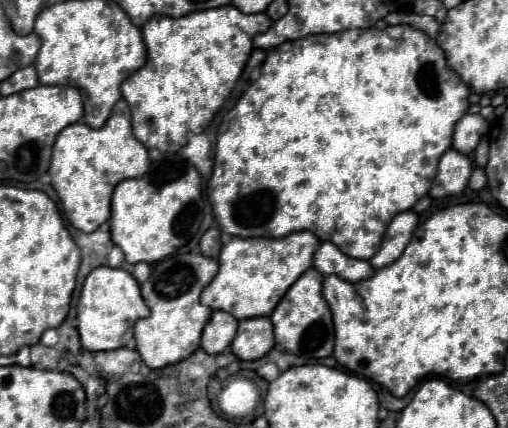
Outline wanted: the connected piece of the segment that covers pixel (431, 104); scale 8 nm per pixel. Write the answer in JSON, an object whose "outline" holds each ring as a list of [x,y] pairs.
{"outline":[[[388,26],[386,30],[354,28],[336,34],[314,34],[280,44],[278,48],[268,52],[260,76],[248,86],[248,90],[242,94],[236,106],[230,112],[226,112],[226,116],[218,126],[214,170],[206,188],[218,228],[224,234],[240,236],[240,238],[254,238],[254,236],[282,238],[292,232],[310,230],[322,242],[330,240],[332,244],[336,244],[342,252],[346,252],[346,256],[370,260],[378,252],[390,220],[396,214],[410,210],[422,196],[428,194],[430,182],[436,176],[438,160],[452,146],[454,124],[468,110],[468,96],[470,96],[470,88],[458,78],[458,74],[446,68],[444,52],[436,44],[436,40],[410,26]]]}

